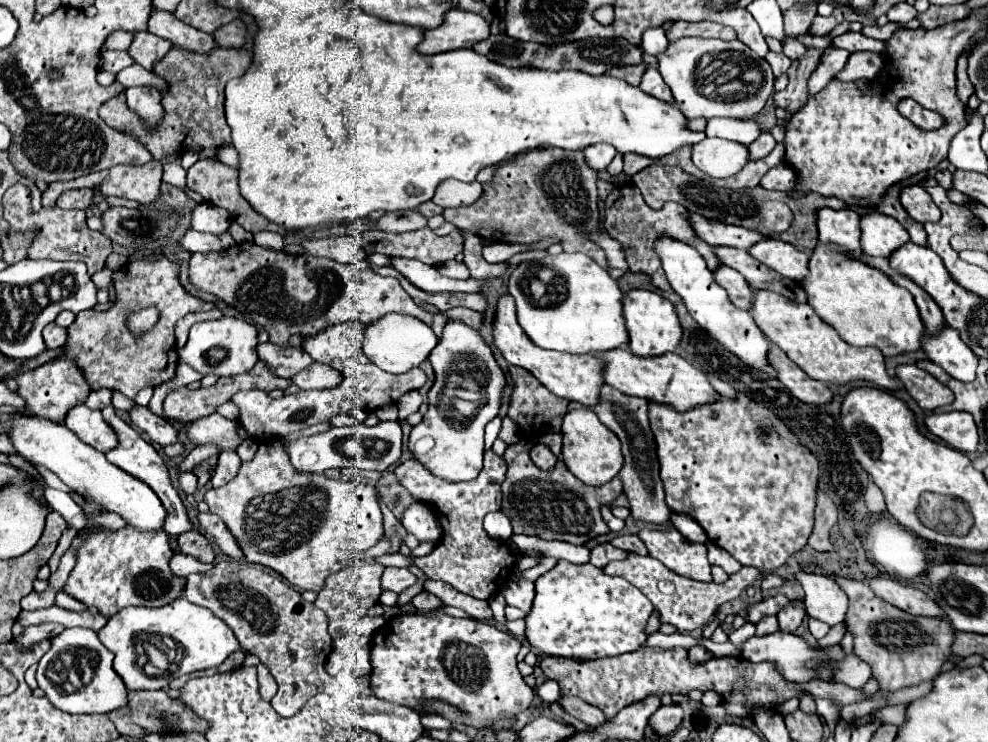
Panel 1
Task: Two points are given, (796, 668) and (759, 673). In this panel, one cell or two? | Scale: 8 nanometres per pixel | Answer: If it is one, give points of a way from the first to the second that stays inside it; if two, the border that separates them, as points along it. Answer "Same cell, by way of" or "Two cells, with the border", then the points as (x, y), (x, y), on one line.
Two cells, with the border (741, 656), (754, 663), (770, 662), (785, 680), (798, 685), (808, 685), (813, 680), (821, 679), (827, 682), (840, 682), (851, 688), (863, 689)

